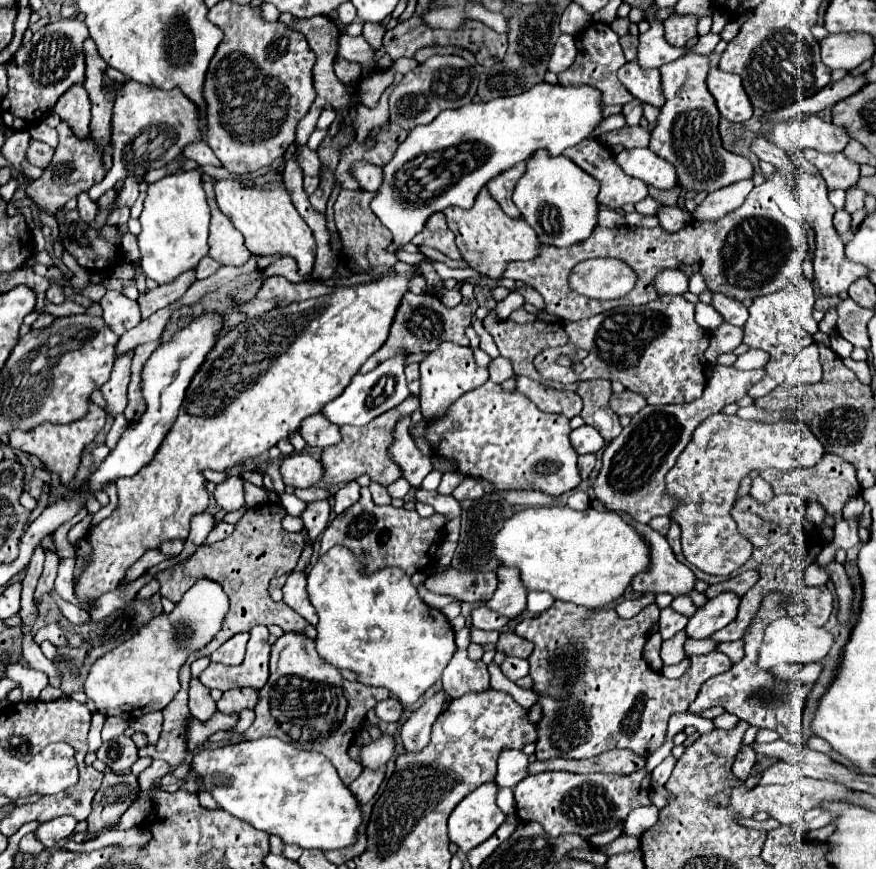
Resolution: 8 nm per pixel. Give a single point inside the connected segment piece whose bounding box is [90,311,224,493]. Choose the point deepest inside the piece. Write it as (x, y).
(167, 373)

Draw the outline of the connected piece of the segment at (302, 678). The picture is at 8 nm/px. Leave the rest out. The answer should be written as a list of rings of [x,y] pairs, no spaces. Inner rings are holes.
[[[284,633],[276,639],[270,651],[270,679],[258,691],[258,703],[254,707],[256,719],[244,739],[278,737],[300,749],[320,751],[332,761],[344,785],[350,785],[364,769],[348,755],[348,747],[356,733],[362,729],[368,709],[378,699],[386,699],[388,689],[364,687],[358,681],[346,681],[340,671],[318,657],[314,639],[304,633]]]

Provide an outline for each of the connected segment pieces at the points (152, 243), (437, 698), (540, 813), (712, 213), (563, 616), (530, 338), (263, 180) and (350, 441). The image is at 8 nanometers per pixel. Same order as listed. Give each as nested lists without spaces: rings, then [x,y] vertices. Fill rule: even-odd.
[[[192,169],[166,175],[160,181],[148,185],[148,195],[144,199],[144,209],[140,215],[142,231],[138,235],[138,245],[142,257],[142,271],[158,285],[176,281],[180,273],[196,269],[200,259],[208,255],[210,207],[206,203],[206,195],[200,181],[200,173]]]
[[[440,691],[408,717],[408,721],[402,725],[402,733],[400,733],[406,751],[416,753],[416,751],[422,751],[428,745],[432,723],[442,713],[442,705],[444,705],[446,699],[448,699],[446,693]]]
[[[640,769],[630,775],[590,773],[576,775],[568,771],[550,771],[528,775],[514,787],[516,815],[522,821],[538,821],[552,837],[576,833],[584,839],[612,829],[640,805],[650,805],[650,771]]]
[[[744,179],[744,181],[738,181],[736,185],[718,189],[714,193],[706,195],[704,201],[694,211],[690,211],[690,215],[692,215],[692,219],[698,219],[700,223],[718,221],[732,209],[740,207],[744,203],[746,195],[752,191],[752,187],[754,187],[752,179]]]
[[[554,601],[552,607],[536,617],[522,619],[514,633],[522,639],[534,643],[534,651],[528,657],[530,677],[534,681],[534,691],[538,693],[538,705],[542,707],[542,719],[536,723],[536,759],[570,757],[588,759],[602,751],[616,747],[630,749],[636,755],[648,759],[664,741],[668,719],[674,713],[686,711],[696,699],[704,681],[720,675],[732,667],[732,661],[718,651],[698,655],[690,659],[690,669],[680,679],[666,679],[662,673],[652,671],[642,659],[642,649],[658,623],[660,607],[656,603],[646,605],[632,619],[622,619],[612,607],[604,609],[580,609],[580,605],[568,605],[566,601]]]
[[[490,309],[488,315],[484,317],[484,327],[494,337],[496,345],[500,349],[500,355],[512,361],[514,373],[516,375],[526,375],[526,377],[536,379],[536,381],[540,381],[540,375],[534,369],[534,365],[532,365],[534,357],[540,351],[544,351],[548,345],[563,346],[566,343],[566,331],[562,329],[562,323],[540,323],[540,321],[532,321],[532,323],[520,325],[520,323],[514,323],[512,319],[500,319],[494,309]]]
[[[268,171],[264,175],[256,177],[244,177],[244,179],[212,179],[218,207],[220,211],[234,223],[234,227],[244,235],[246,247],[252,255],[272,255],[272,253],[282,253],[282,255],[292,255],[298,261],[298,271],[300,275],[306,275],[314,267],[314,255],[316,255],[316,243],[312,229],[308,229],[306,221],[300,217],[296,207],[292,205],[288,197],[288,189],[284,189],[284,179],[280,171]],[[246,179],[252,181],[252,185],[246,185]]]
[[[408,397],[404,399],[396,409],[390,409],[388,413],[382,413],[380,417],[376,417],[376,421],[362,425],[362,427],[354,427],[354,425],[344,425],[342,431],[342,441],[338,445],[326,447],[322,451],[322,465],[324,465],[324,479],[322,483],[326,487],[334,487],[334,485],[342,485],[348,483],[360,475],[368,475],[372,481],[380,483],[380,485],[390,485],[396,479],[402,477],[400,467],[392,461],[392,457],[388,457],[388,445],[392,445],[392,433],[396,429],[396,421],[400,421],[400,417],[408,417],[418,409],[418,397]]]

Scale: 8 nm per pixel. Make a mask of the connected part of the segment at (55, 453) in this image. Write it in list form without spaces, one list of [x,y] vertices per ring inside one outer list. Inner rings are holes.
[[[96,403],[88,405],[88,413],[82,419],[76,419],[72,423],[66,425],[56,425],[56,423],[42,423],[30,431],[20,431],[20,429],[12,429],[8,433],[8,443],[10,447],[36,455],[46,463],[46,469],[60,473],[62,485],[72,485],[76,479],[76,471],[80,467],[80,453],[84,449],[84,445],[88,445],[96,433],[104,427],[106,423],[106,411],[102,407],[98,407]]]

